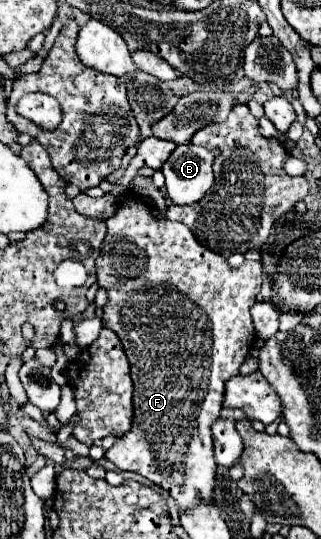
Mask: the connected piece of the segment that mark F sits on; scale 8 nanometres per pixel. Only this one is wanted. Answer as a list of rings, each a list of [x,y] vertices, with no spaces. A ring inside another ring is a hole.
[[[135,194],[105,222],[109,230],[97,258],[97,282],[109,296],[103,308],[103,326],[119,336],[131,364],[133,380],[131,430],[105,452],[105,458],[111,460],[117,470],[137,472],[165,488],[179,508],[211,502],[217,464],[213,460],[209,424],[217,420],[223,408],[225,382],[239,372],[255,340],[249,310],[255,304],[255,296],[261,292],[261,262],[245,260],[239,268],[231,268],[223,256],[203,248],[185,224],[167,218],[159,220],[155,210]]]

